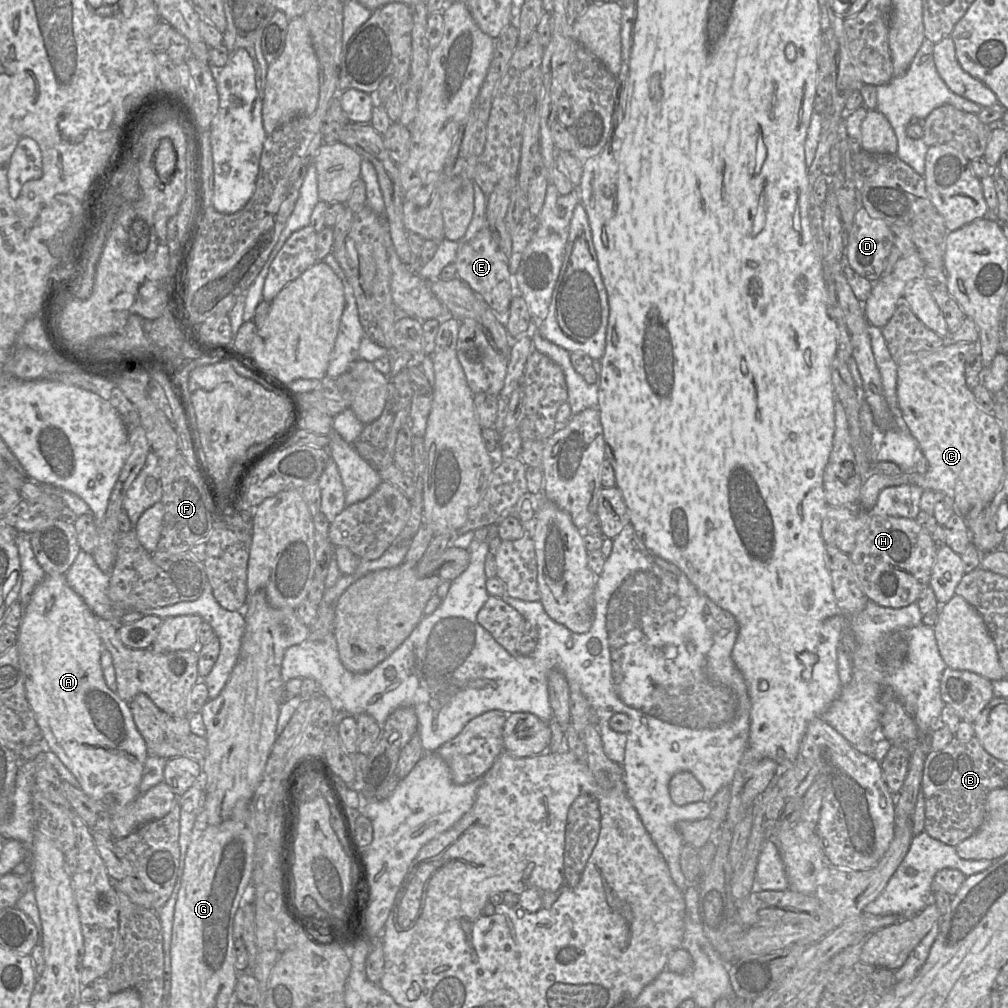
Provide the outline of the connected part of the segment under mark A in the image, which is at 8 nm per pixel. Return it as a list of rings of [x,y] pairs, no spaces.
[[[65,574],[45,575],[42,582],[34,589],[31,599],[25,608],[18,629],[16,645],[20,655],[20,664],[25,674],[26,698],[34,712],[36,722],[42,730],[43,743],[46,749],[49,749],[58,756],[61,762],[77,779],[79,788],[85,794],[96,801],[103,802],[110,808],[112,816],[113,809],[125,808],[140,795],[139,786],[148,753],[146,743],[134,724],[129,703],[122,700],[116,692],[111,691],[105,683],[100,665],[100,657],[104,647],[97,631],[97,619],[98,617],[95,616],[84,600],[67,584]]]

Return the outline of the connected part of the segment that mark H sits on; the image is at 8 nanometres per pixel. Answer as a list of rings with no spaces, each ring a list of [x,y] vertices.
[[[871,515],[867,525],[859,532],[850,559],[869,600],[883,607],[902,608],[917,602],[920,593],[930,586],[932,568],[938,550],[927,532],[915,519],[894,516]]]

